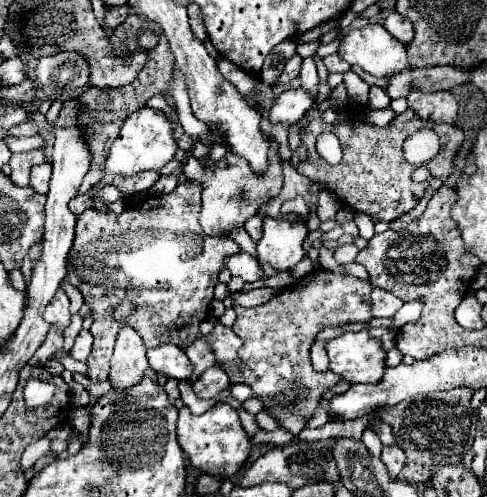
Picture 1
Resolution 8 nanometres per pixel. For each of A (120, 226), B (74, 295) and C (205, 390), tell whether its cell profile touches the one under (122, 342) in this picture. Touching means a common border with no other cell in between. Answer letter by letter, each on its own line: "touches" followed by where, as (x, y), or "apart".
A: touches (115, 339)
B: apart
C: apart

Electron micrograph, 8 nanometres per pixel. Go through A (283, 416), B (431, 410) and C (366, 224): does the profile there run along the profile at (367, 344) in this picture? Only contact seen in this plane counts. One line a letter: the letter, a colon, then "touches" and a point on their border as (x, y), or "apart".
A: touches (335, 373)
B: apart
C: apart

